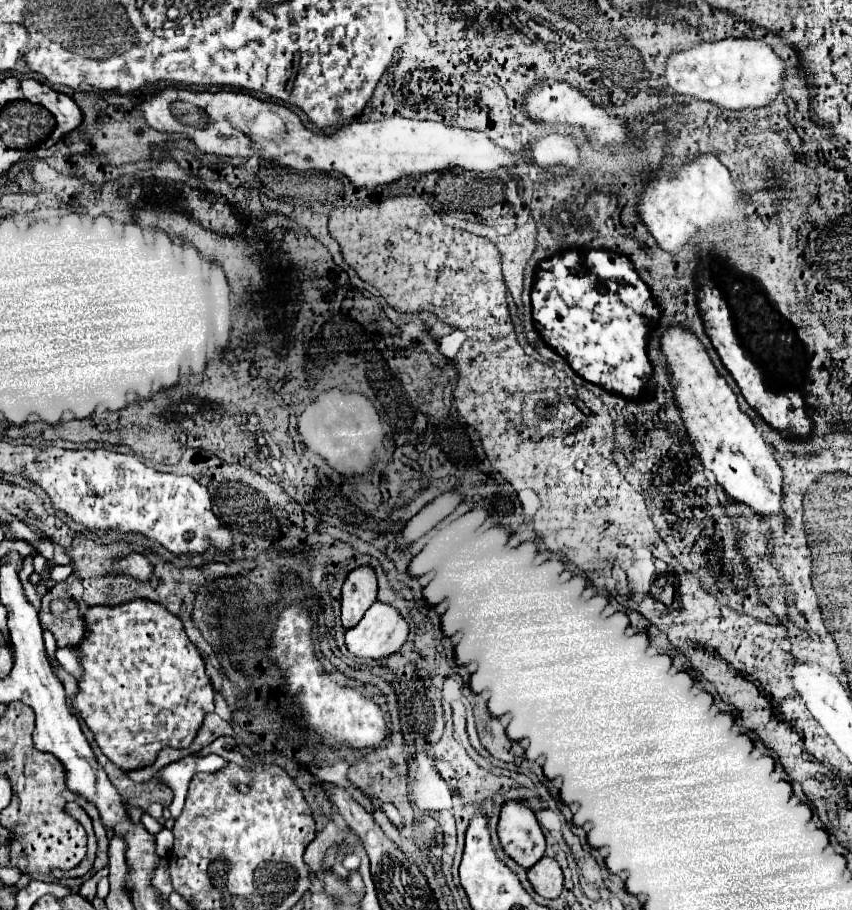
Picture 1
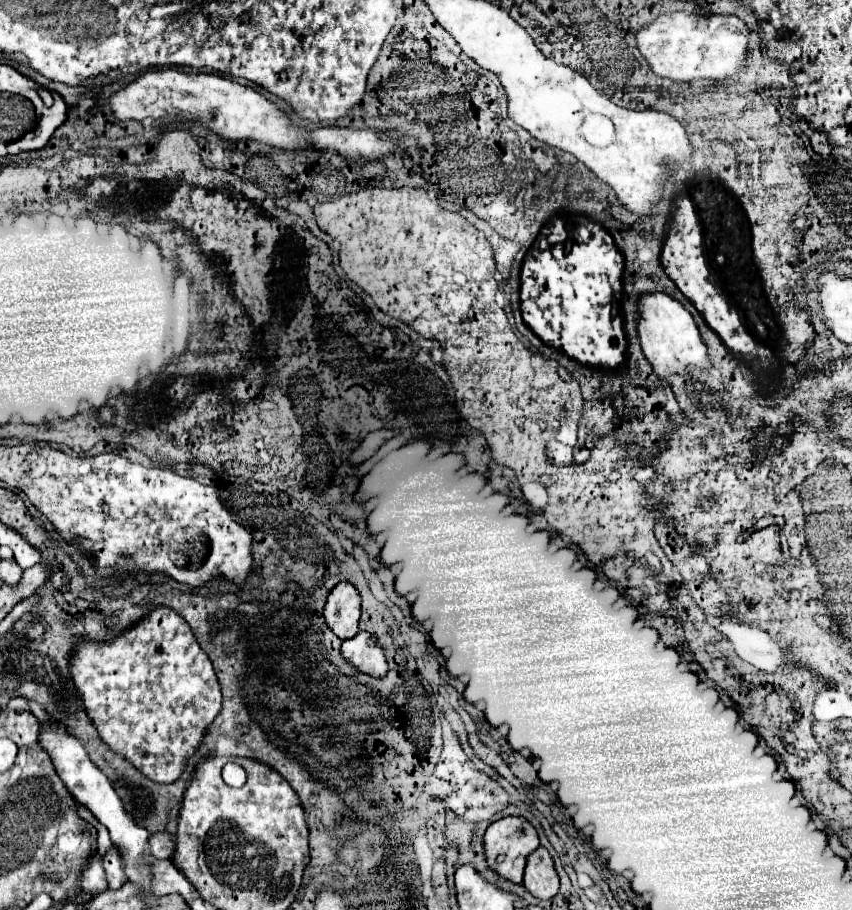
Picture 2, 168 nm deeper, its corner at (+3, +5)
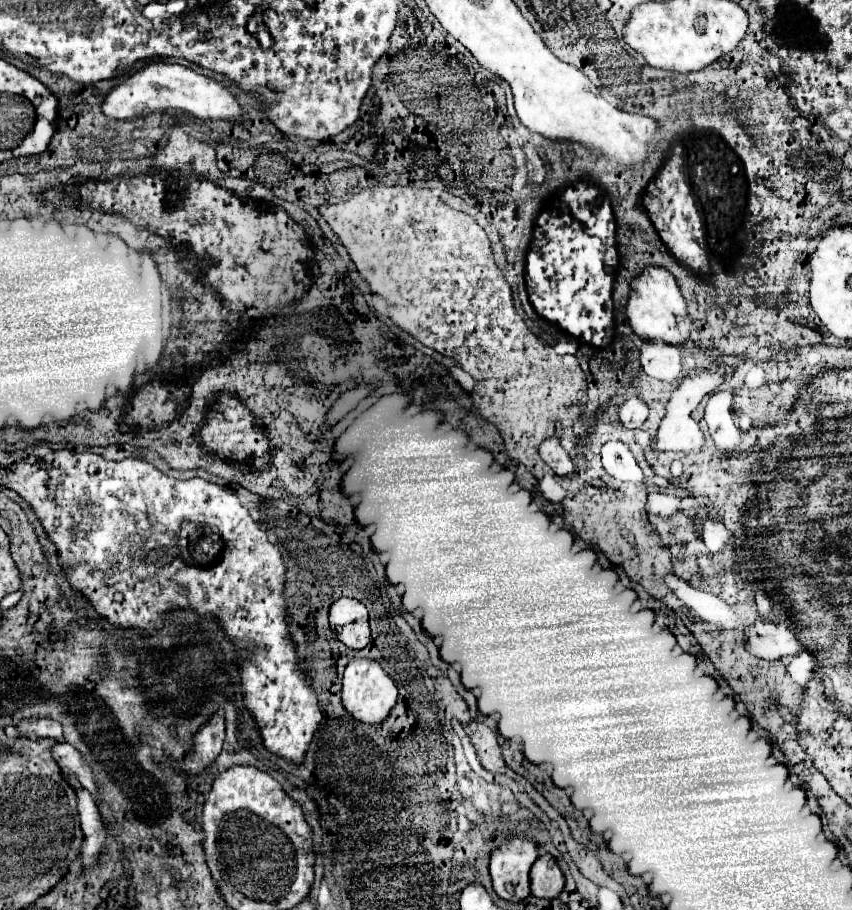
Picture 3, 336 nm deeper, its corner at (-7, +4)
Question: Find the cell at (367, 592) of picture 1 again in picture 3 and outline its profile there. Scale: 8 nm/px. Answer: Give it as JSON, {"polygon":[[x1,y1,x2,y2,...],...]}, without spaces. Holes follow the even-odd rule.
{"polygon":[[338,598,330,606,330,626,348,648,364,648,370,642,368,610,356,598]]}

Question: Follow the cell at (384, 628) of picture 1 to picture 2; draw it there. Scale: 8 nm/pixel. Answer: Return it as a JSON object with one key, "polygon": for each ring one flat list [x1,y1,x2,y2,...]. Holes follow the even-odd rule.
{"polygon":[[360,631,354,639,342,641,342,657,346,663,350,663,356,671,366,673,370,677,382,679,388,673,388,663,382,653,382,647,378,645,376,637,372,637,366,631]]}

